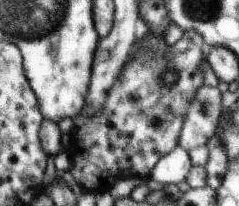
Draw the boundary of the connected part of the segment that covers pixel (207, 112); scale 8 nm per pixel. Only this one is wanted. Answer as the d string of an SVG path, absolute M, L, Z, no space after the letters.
M203 85L195 93L191 106L185 114L178 145L191 152L195 148L205 146L216 134L219 118L223 111L221 92L218 87Z

